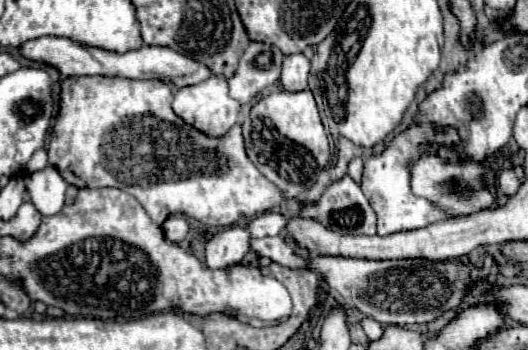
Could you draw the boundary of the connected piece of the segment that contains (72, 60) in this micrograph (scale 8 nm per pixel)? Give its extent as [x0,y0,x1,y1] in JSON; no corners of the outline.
[18,37,214,87]

